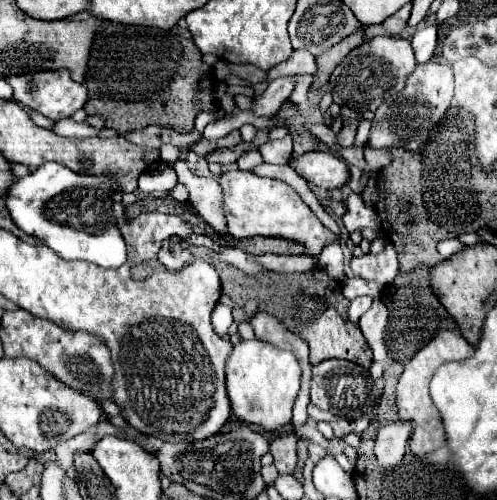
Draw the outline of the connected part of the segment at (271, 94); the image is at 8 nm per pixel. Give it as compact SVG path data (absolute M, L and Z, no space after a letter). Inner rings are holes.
M281 76L281 78L275 78L267 90L263 92L263 96L259 96L255 100L255 106L251 108L253 114L257 116L275 116L281 108L281 104L291 96L293 88L295 88L297 80L295 76Z

